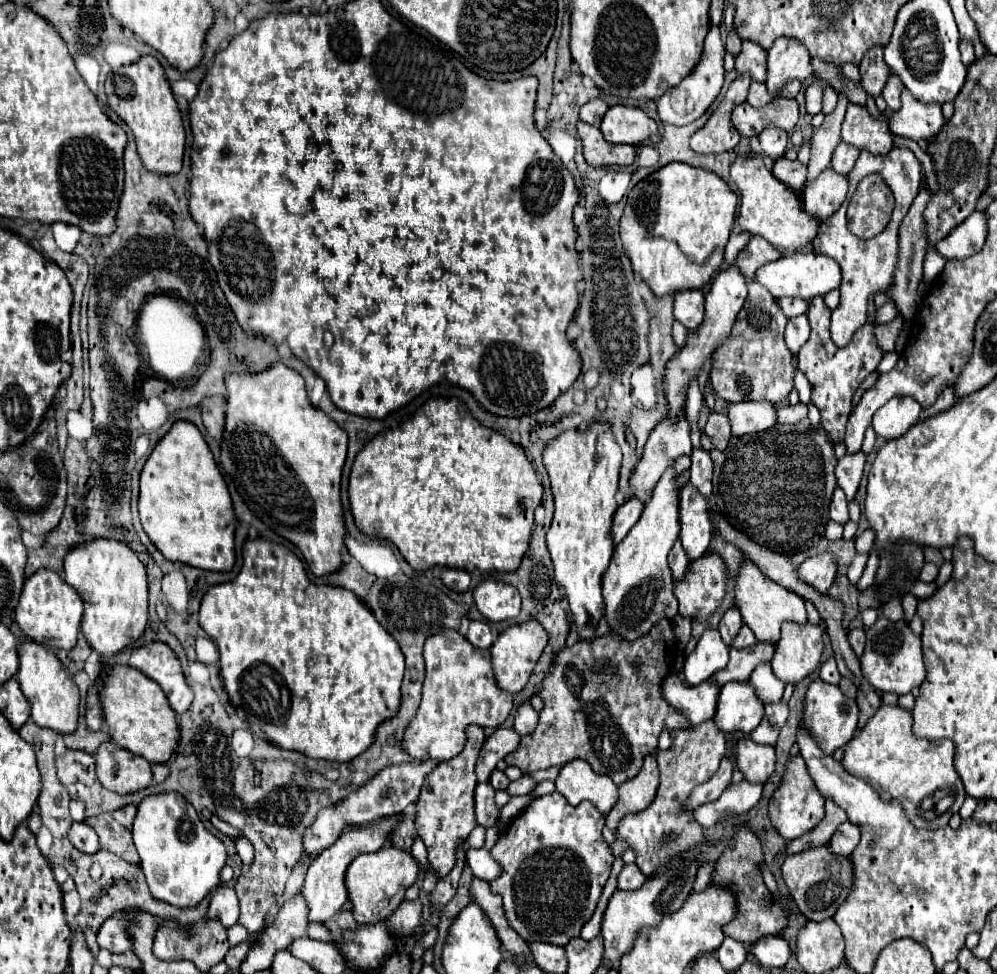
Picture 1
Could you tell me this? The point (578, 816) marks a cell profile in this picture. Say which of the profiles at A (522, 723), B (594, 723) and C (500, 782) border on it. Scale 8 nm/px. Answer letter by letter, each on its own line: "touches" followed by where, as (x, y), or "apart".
A: apart
B: apart
C: apart

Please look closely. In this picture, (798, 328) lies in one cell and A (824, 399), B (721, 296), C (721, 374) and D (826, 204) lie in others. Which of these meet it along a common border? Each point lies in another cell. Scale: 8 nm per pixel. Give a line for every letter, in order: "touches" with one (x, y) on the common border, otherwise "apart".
A: touches (809, 334)
B: apart
C: touches (784, 339)
D: apart

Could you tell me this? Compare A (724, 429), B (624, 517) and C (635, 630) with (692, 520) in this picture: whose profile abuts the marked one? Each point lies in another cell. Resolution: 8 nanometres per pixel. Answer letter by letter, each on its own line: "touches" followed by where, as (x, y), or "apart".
A: apart
B: apart
C: touches (679, 516)

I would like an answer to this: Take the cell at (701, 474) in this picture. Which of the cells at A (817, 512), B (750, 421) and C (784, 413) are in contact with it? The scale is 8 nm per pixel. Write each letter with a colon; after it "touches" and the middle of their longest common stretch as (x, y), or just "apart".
A: touches (713, 473)
B: apart
C: apart

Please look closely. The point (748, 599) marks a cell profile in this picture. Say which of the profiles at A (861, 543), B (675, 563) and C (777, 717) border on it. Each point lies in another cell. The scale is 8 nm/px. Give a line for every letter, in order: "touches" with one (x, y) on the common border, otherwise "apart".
A: apart
B: apart
C: apart

